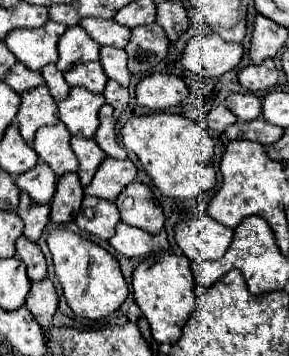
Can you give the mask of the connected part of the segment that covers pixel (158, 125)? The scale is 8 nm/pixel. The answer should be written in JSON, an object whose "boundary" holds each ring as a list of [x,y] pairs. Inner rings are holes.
{"boundary":[[[154,112],[130,118],[120,134],[124,146],[138,156],[142,168],[164,196],[196,198],[214,188],[216,172],[210,160],[214,154],[214,142],[194,120],[166,112]]]}

